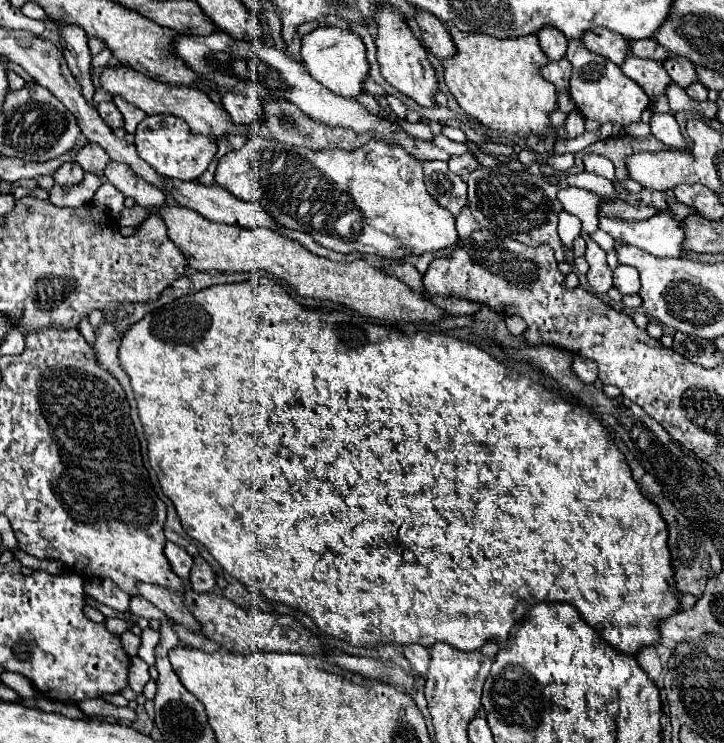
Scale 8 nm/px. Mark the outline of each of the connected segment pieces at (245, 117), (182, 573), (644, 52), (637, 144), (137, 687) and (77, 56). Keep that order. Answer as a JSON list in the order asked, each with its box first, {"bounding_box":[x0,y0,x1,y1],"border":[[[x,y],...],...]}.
[{"bounding_box":[221,91,263,125],"border":[[[231,91],[223,93],[221,97],[223,107],[227,109],[227,113],[233,117],[233,121],[237,123],[245,123],[251,125],[253,121],[257,121],[263,115],[263,107],[259,101],[253,101],[245,95],[235,95]]]},{"bounding_box":[165,541,193,581],"border":[[[167,541],[167,545],[165,545],[165,555],[167,555],[173,571],[175,571],[181,579],[187,581],[187,579],[189,579],[189,571],[191,571],[191,567],[193,567],[193,557],[191,557],[183,547],[179,547],[179,545],[171,543],[171,541]]]},{"bounding_box":[629,39,669,63],"border":[[[637,39],[637,41],[629,41],[629,47],[631,47],[631,53],[637,55],[637,57],[645,57],[645,59],[653,59],[653,61],[659,61],[663,63],[665,57],[669,57],[669,51],[653,41],[653,39]]]},{"bounding_box":[589,135,647,181],"border":[[[621,135],[621,137],[597,141],[589,147],[589,151],[597,153],[597,155],[605,155],[607,159],[611,159],[613,165],[615,165],[615,175],[617,175],[615,179],[623,181],[623,179],[629,179],[627,169],[625,169],[625,157],[639,153],[639,151],[647,151],[647,149],[643,149],[641,141],[643,139],[637,139],[637,137],[631,137],[631,135]]]},{"bounding_box":[128,656,151,705],"border":[[[138,656],[131,658],[128,674],[128,685],[137,693],[136,702],[139,705],[144,705],[146,698],[143,695],[144,685],[151,679],[149,674],[149,666]]]},{"bounding_box":[61,25,95,107],"border":[[[67,25],[65,29],[61,29],[61,35],[63,35],[63,45],[65,45],[65,49],[63,49],[65,61],[67,61],[73,77],[81,85],[81,95],[85,97],[85,101],[89,105],[95,107],[95,101],[93,101],[95,87],[91,83],[91,73],[89,73],[91,53],[87,47],[87,37],[75,25]]]}]

